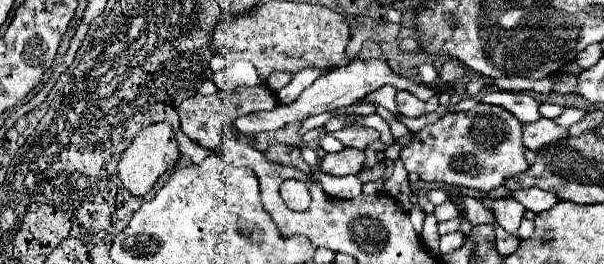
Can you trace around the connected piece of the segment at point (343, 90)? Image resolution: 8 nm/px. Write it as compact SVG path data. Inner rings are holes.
M352 59L350 65L338 67L338 69L330 71L328 75L322 75L320 79L316 79L294 103L278 105L272 111L258 111L258 113L252 113L252 115L246 115L246 117L232 119L230 127L244 133L244 135L256 135L256 133L262 133L262 131L276 131L280 127L286 127L288 123L300 123L306 117L312 117L312 115L318 115L318 113L324 113L324 111L334 111L334 109L340 109L340 107L348 107L348 105L356 103L356 99L362 99L364 95L368 95L368 93L372 93L372 91L376 91L378 87L384 87L384 85L392 85L396 89L412 91L422 101L428 101L436 95L430 87L424 87L420 83L412 83L410 79L398 77L388 67L386 61L380 61L380 59L368 59L368 61Z

